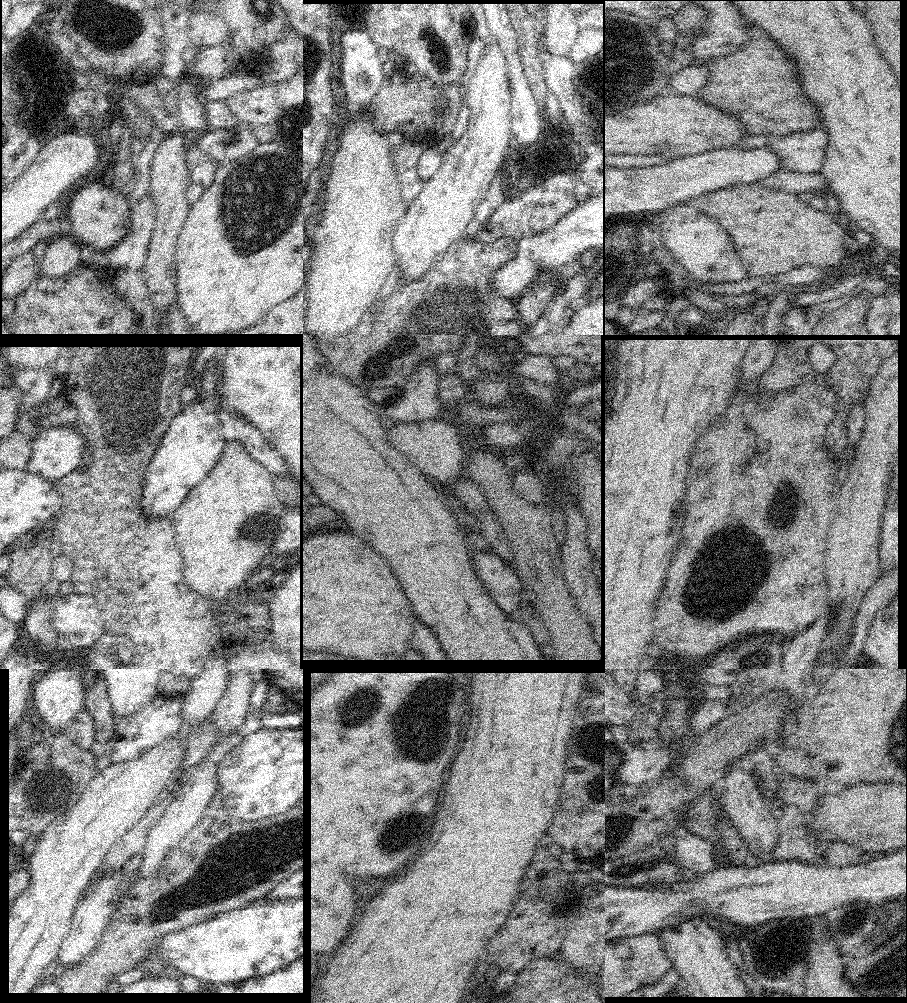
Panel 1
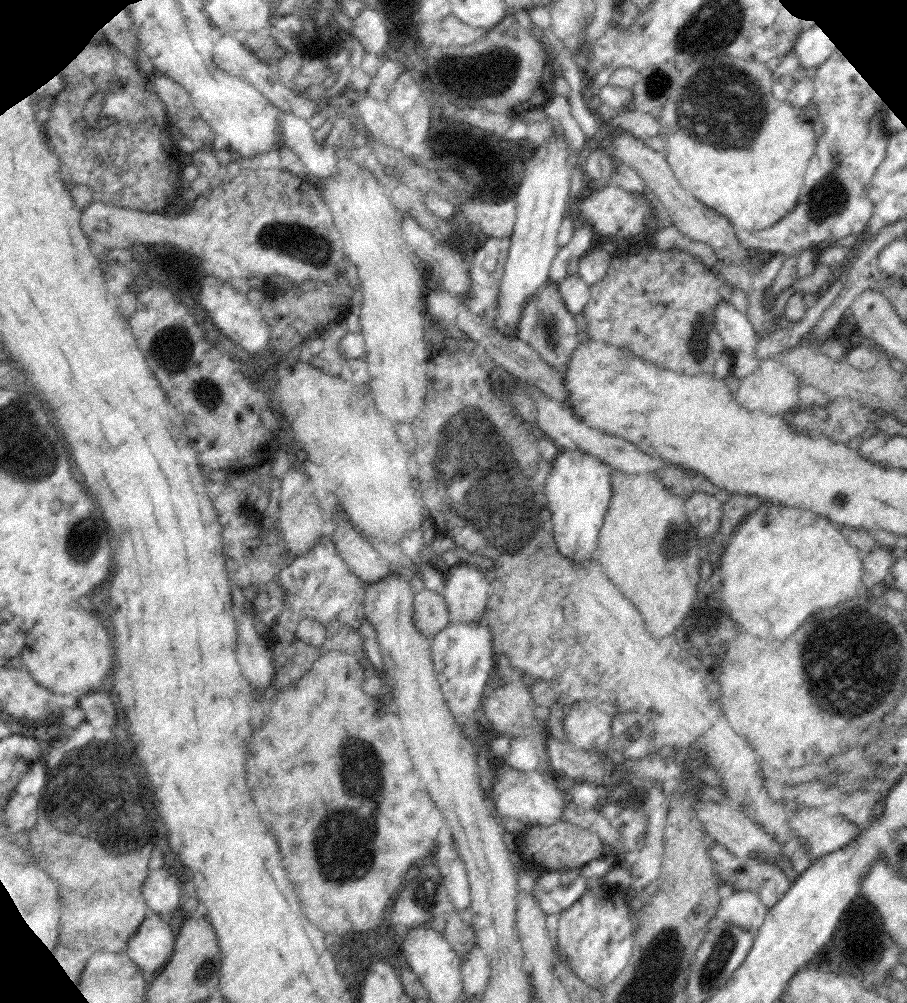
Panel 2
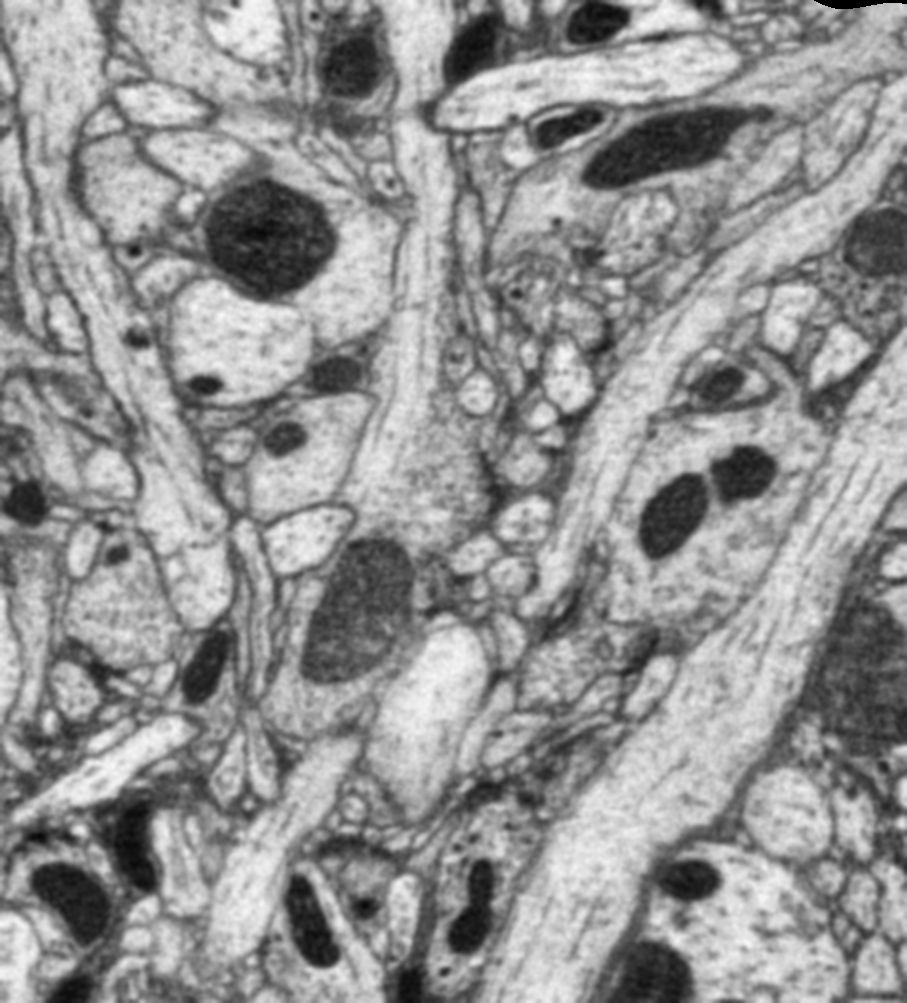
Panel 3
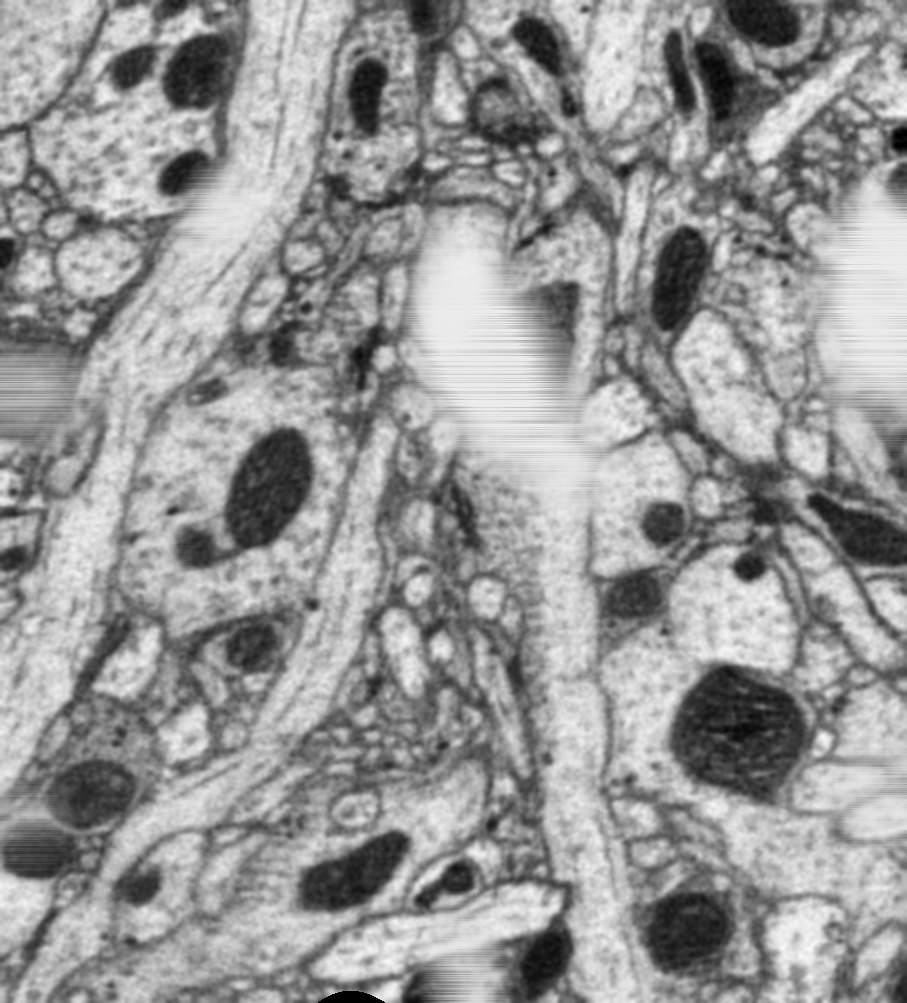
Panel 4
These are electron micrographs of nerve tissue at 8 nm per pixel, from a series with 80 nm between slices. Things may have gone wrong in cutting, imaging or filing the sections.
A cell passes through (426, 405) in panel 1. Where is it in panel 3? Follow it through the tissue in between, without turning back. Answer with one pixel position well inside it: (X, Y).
(80, 554)

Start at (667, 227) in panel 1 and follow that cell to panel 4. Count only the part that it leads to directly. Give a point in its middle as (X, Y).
(806, 939)

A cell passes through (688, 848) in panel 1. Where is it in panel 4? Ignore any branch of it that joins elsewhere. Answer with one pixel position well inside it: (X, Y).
(490, 858)

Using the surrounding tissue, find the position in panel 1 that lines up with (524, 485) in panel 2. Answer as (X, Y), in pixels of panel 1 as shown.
(155, 408)

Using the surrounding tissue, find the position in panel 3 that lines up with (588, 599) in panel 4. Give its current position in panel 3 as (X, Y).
(385, 375)

